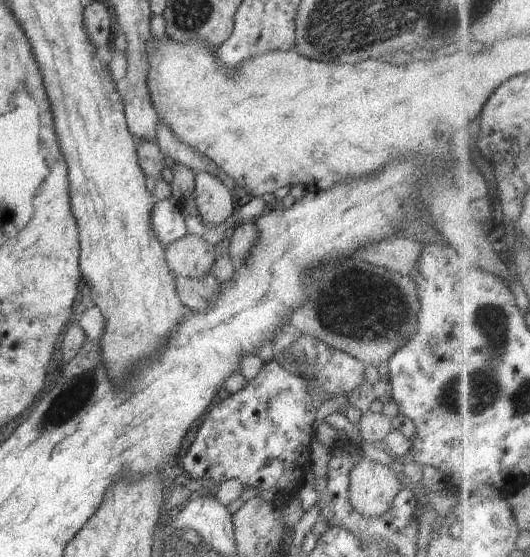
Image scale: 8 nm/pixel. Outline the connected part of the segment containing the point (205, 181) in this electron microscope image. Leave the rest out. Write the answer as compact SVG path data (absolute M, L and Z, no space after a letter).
M193 171L195 189L194 204L201 221L208 228L224 224L235 214L239 201L238 192L232 192L219 178L205 172Z

